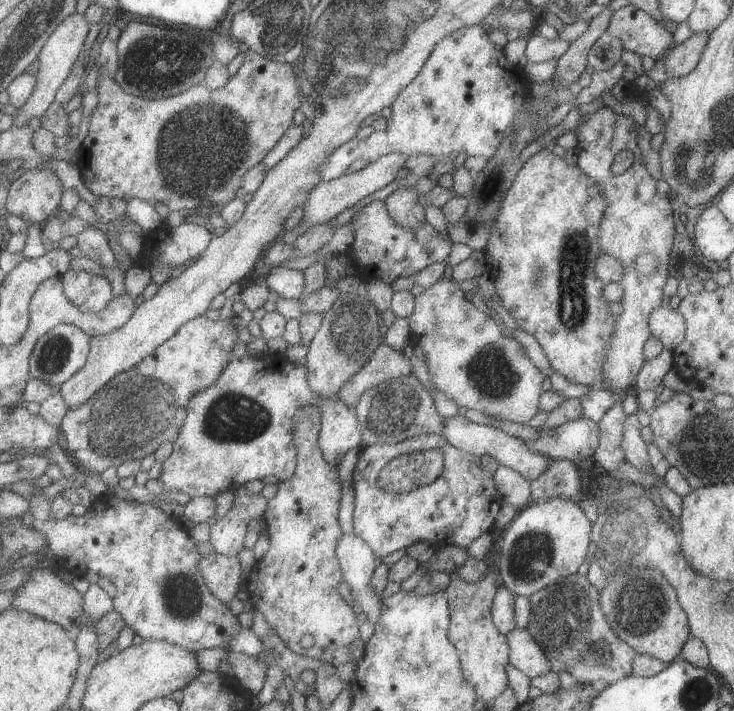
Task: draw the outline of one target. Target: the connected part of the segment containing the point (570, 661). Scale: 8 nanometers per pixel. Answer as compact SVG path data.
M576 573L566 576L527 598L530 600L527 630L543 649L554 672L567 672L582 685L589 685L593 680L611 684L630 674L635 652L626 642L619 640L607 624L600 609L598 590L585 577Z

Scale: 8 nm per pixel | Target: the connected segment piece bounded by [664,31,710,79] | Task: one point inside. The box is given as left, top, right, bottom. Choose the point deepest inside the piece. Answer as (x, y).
(683, 58)

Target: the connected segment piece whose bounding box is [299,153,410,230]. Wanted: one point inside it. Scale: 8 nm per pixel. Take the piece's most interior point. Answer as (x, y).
(328, 199)

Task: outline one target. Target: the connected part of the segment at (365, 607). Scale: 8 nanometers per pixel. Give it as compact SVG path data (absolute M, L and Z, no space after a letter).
M355 531L343 533L338 544L338 557L344 580L357 597L357 608L375 624L382 613L382 600L372 589L371 577L379 562L374 550Z

